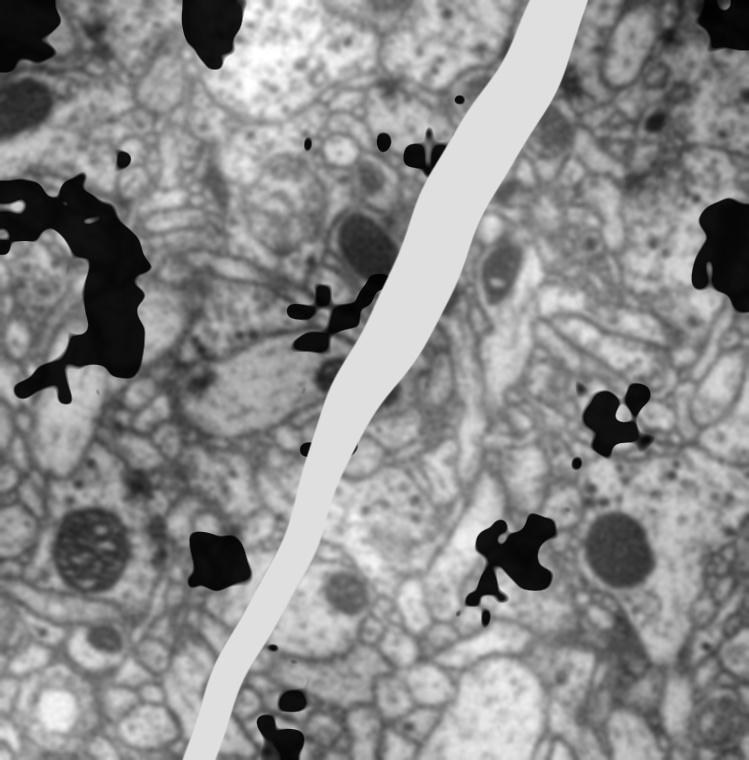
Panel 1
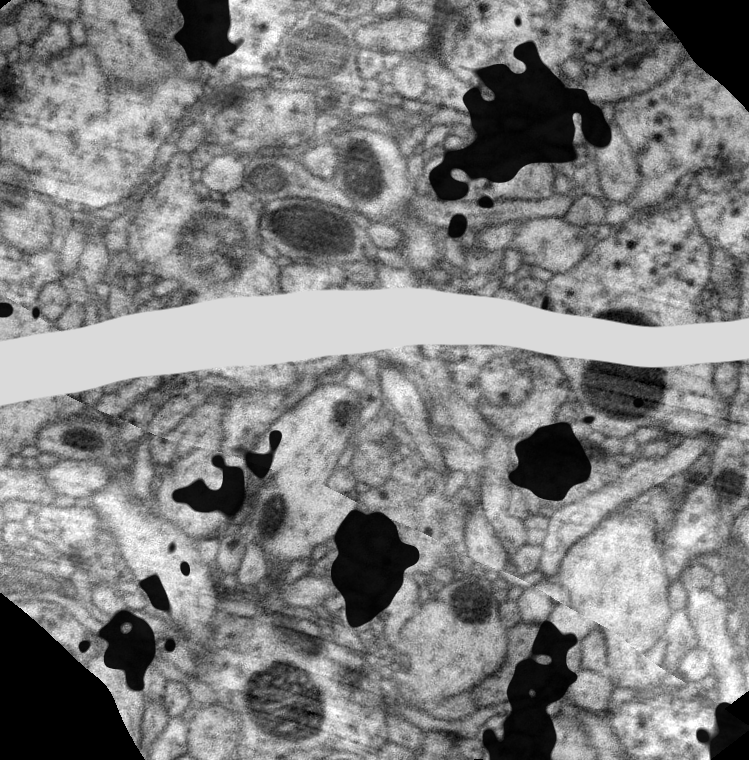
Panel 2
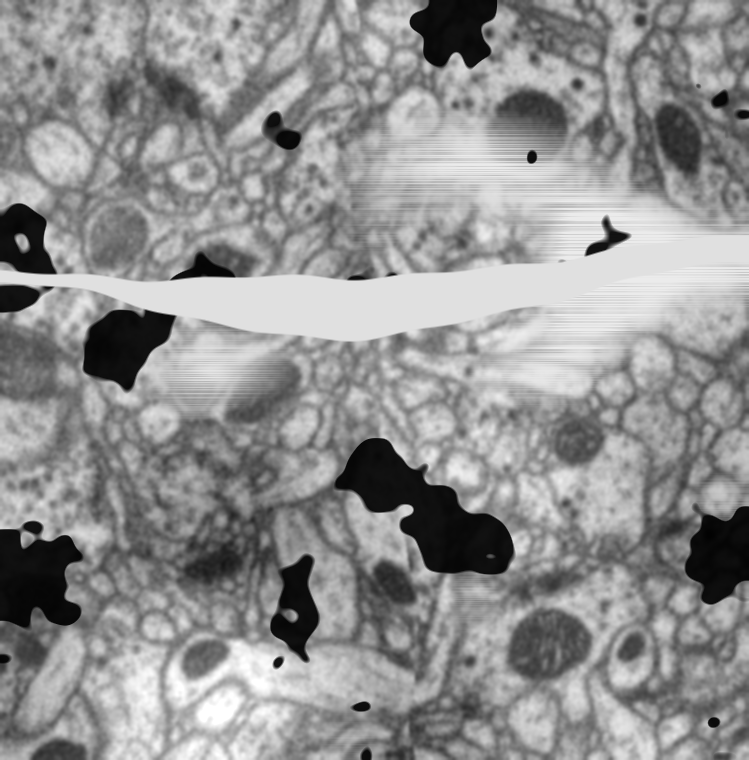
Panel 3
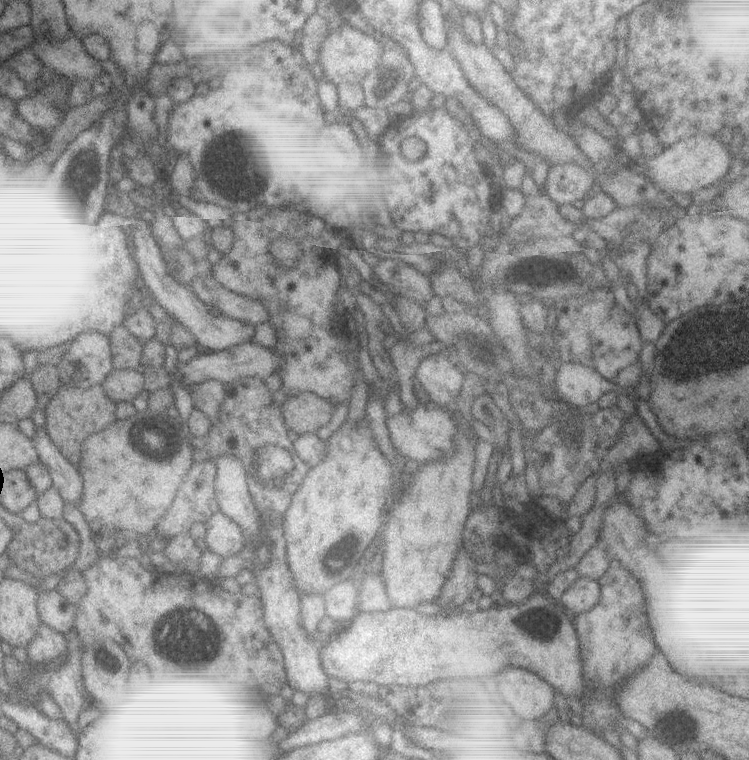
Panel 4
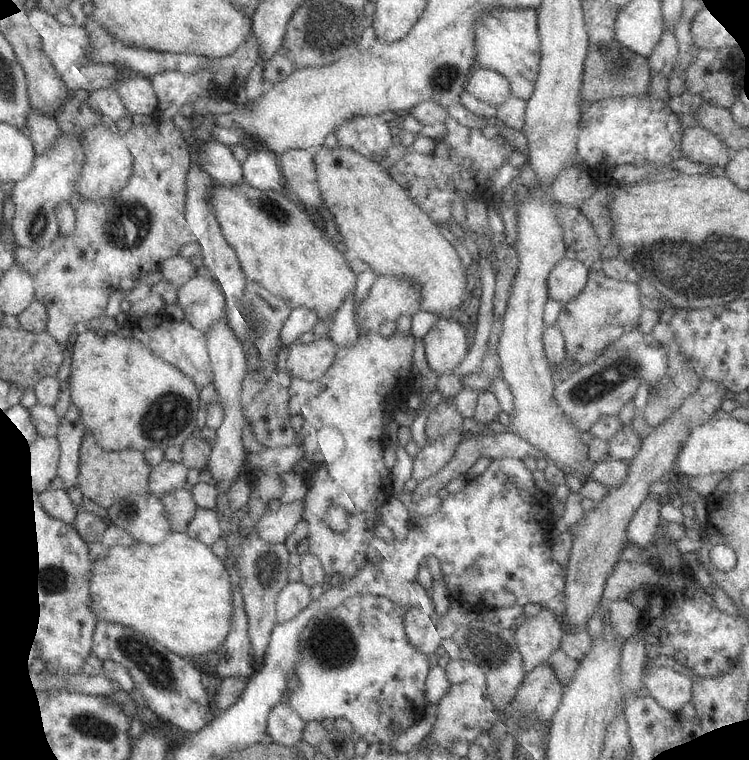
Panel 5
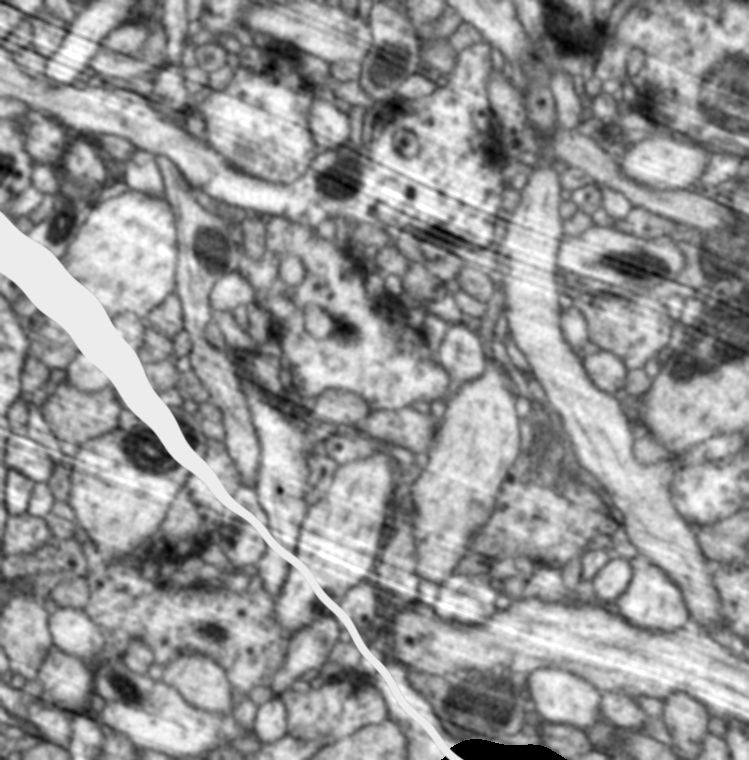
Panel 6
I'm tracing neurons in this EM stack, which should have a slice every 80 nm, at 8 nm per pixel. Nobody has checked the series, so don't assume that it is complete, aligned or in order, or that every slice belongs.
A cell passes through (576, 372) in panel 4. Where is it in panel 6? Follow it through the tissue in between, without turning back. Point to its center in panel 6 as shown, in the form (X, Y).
(602, 370)

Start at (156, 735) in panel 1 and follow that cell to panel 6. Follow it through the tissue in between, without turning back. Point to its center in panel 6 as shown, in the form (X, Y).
(23, 633)

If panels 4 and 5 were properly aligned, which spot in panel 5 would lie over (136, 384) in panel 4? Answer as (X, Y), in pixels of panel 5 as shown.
(174, 475)

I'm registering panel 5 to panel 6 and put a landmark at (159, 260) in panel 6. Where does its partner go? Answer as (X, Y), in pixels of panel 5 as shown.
(214, 579)

